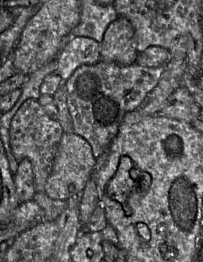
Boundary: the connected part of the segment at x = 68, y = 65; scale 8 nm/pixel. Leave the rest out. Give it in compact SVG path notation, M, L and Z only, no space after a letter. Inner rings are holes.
M84 36L70 37L56 57L58 66L54 74L66 81L81 65L93 65L100 61L100 52L101 44L94 39Z

